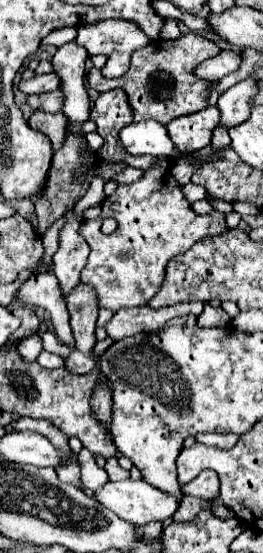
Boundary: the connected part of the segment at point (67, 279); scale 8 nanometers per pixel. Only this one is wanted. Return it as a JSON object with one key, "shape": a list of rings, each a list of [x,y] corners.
{"shape":[[[73,208],[63,214],[65,224],[59,230],[59,250],[53,256],[53,274],[57,276],[63,294],[69,294],[79,282],[79,274],[89,256],[89,246],[85,238],[77,232],[81,218]]]}

